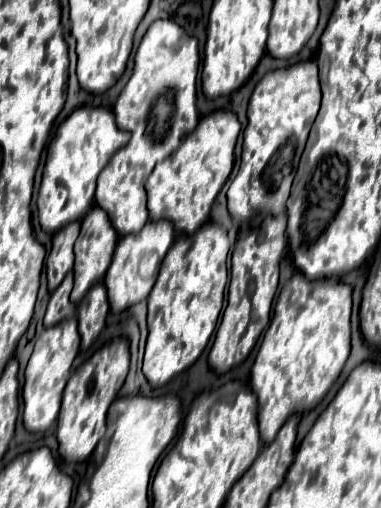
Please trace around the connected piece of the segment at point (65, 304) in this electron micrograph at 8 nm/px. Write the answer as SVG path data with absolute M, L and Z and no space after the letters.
M69 272L61 282L61 286L51 294L51 300L43 318L45 328L51 328L51 324L57 324L67 316L75 316L75 304L69 300L71 288L73 288L73 272Z

